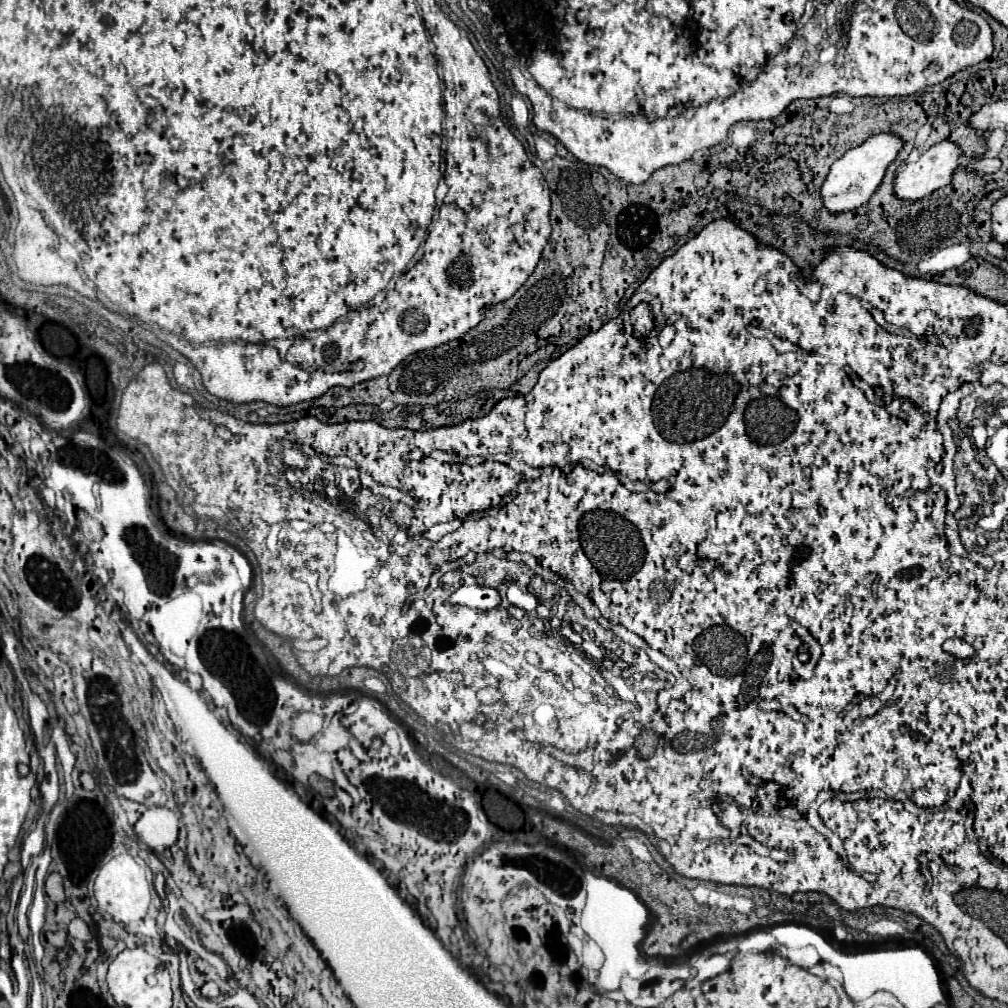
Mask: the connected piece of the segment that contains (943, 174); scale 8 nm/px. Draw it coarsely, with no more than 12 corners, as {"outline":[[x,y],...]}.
{"outline":[[934,144],[906,164],[894,192],[920,200],[952,182],[962,148]]}

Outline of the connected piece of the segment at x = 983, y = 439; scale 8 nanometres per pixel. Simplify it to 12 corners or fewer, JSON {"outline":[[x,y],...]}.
{"outline":[[972,426],[972,438],[978,449],[985,449],[988,440],[985,426]]}

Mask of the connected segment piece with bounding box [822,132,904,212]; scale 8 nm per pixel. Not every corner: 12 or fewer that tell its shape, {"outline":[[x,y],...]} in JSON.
{"outline":[[870,136],[836,160],[822,184],[830,212],[866,204],[904,148]]}

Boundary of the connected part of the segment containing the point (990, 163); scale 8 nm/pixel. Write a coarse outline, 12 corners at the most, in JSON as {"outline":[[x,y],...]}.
{"outline":[[976,158],[970,170],[982,174],[996,172],[1000,168],[998,158]]}

